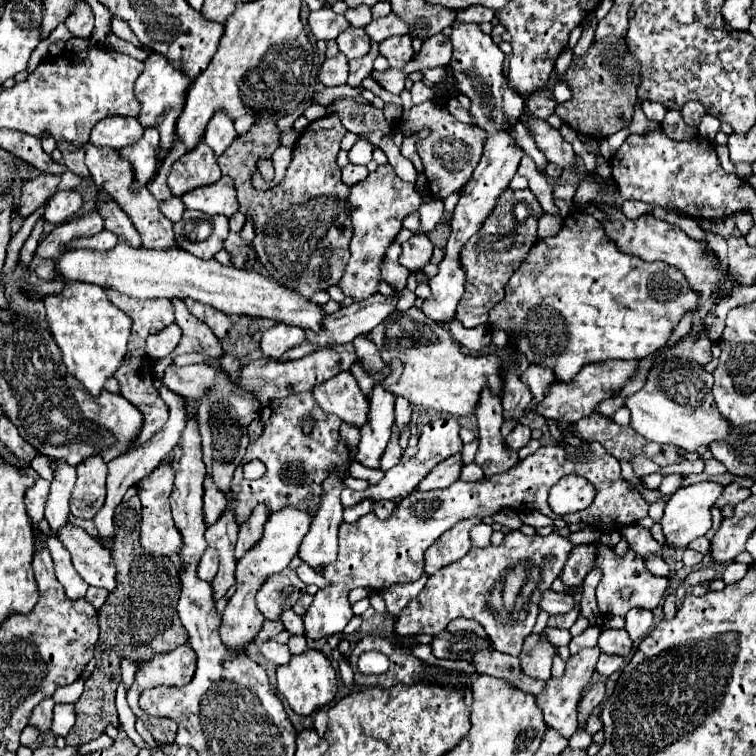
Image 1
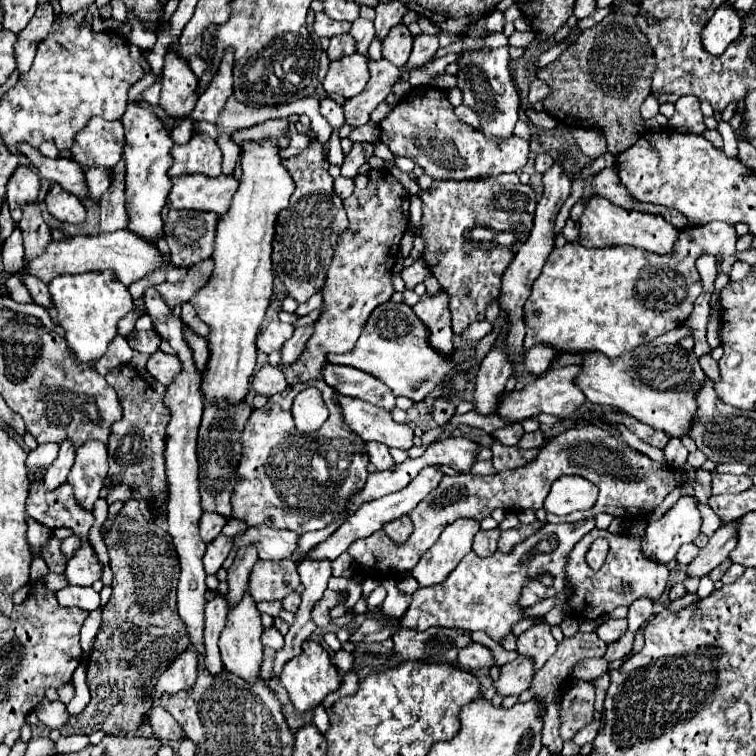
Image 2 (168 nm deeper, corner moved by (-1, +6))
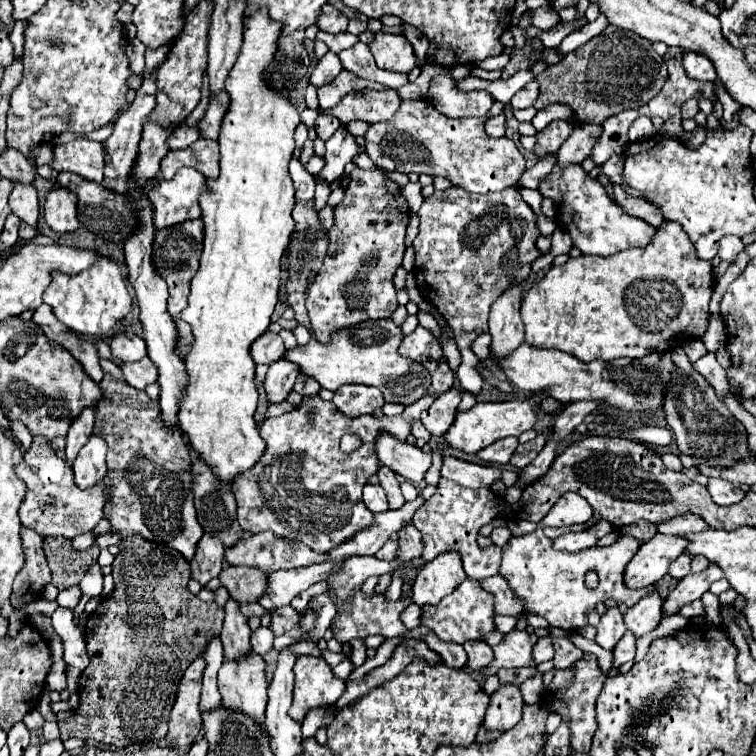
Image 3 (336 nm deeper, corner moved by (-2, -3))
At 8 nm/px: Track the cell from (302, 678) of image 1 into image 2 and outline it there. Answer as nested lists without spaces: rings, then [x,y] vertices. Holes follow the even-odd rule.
[[[313,640],[305,642],[305,648],[303,648],[301,656],[295,656],[293,660],[289,660],[289,664],[285,664],[279,678],[281,678],[281,684],[285,686],[285,690],[289,692],[289,698],[293,702],[293,706],[299,712],[313,710],[317,704],[321,704],[325,700],[325,696],[329,692],[335,692],[341,686],[341,676],[337,672],[337,668],[331,664],[331,658],[329,658],[327,650]]]

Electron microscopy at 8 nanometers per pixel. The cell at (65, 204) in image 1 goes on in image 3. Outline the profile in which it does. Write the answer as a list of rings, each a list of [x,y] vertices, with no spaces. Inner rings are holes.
[[[56,187],[46,195],[44,219],[52,231],[58,233],[76,231],[80,225],[76,207],[78,207],[78,197],[70,189]]]

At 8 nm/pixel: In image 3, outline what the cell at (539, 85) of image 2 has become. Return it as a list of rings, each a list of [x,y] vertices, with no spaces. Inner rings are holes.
[[[534,79],[534,81],[526,83],[526,85],[512,97],[510,105],[516,107],[516,109],[526,109],[526,107],[532,107],[532,103],[536,101],[536,97],[538,97],[538,81]]]

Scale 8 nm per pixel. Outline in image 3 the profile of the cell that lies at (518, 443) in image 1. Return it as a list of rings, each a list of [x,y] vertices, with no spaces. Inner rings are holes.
[[[506,437],[498,443],[492,443],[488,447],[484,447],[482,451],[478,451],[478,457],[486,463],[496,463],[496,465],[506,465],[514,453],[514,449],[518,447],[518,439],[516,437]]]

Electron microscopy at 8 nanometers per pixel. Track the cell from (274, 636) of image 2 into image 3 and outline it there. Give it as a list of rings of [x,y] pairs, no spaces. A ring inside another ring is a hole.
[[[258,627],[256,631],[252,631],[252,651],[258,655],[264,655],[266,651],[272,649],[272,641],[274,641],[274,633],[268,627]]]

